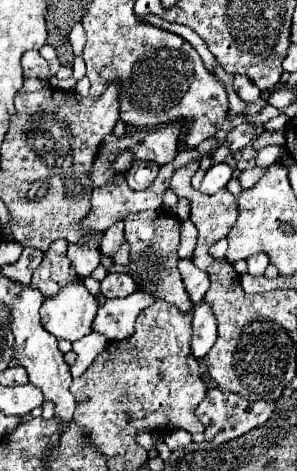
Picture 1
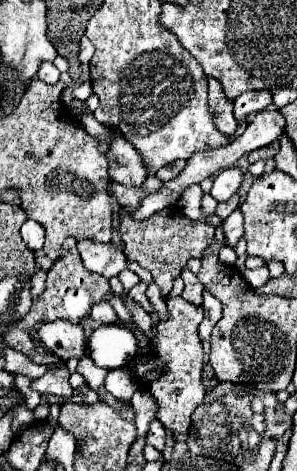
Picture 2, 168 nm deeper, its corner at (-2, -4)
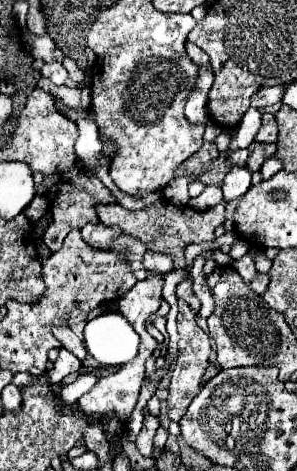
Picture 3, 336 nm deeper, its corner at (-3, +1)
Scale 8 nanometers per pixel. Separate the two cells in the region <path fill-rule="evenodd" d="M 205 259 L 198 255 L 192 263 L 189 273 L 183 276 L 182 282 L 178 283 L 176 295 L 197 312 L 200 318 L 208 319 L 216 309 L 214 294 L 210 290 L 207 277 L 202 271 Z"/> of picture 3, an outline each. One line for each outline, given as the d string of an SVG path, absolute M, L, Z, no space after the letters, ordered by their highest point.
M198 255L192 263L188 274L192 279L191 286L194 294L196 294L198 300L201 302L201 307L199 307L197 316L208 319L210 315L214 313L216 303L214 294L212 294L212 290L210 290L208 286L207 277L202 271L205 264L204 261L204 257Z
M189 274L184 275L182 282L178 283L176 295L178 295L178 299L187 302L190 308L193 308L194 312L198 313L199 307L201 307L201 302L198 300L196 294L194 294L191 283L191 276L189 276Z

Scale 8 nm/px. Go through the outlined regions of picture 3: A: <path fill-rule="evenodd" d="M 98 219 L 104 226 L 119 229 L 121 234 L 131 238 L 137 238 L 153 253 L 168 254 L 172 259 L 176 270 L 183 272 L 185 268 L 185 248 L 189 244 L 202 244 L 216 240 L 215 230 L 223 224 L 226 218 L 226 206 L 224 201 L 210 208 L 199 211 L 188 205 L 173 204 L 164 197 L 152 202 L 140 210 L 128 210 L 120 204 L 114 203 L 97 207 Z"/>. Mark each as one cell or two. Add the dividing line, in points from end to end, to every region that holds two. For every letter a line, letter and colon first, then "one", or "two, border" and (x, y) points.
A: one

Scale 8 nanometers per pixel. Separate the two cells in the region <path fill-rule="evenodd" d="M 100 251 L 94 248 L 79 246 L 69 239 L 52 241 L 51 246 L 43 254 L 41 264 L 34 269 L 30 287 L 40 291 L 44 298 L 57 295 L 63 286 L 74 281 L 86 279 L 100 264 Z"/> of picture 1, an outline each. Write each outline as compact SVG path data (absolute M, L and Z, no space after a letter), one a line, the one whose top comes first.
M69 239L52 241L43 254L41 264L34 269L30 287L40 291L44 298L57 295L68 283L79 280L70 259L67 259Z
M76 243L68 245L67 259L70 259L79 280L89 277L93 270L99 266L100 255L100 251L94 248L79 246Z

